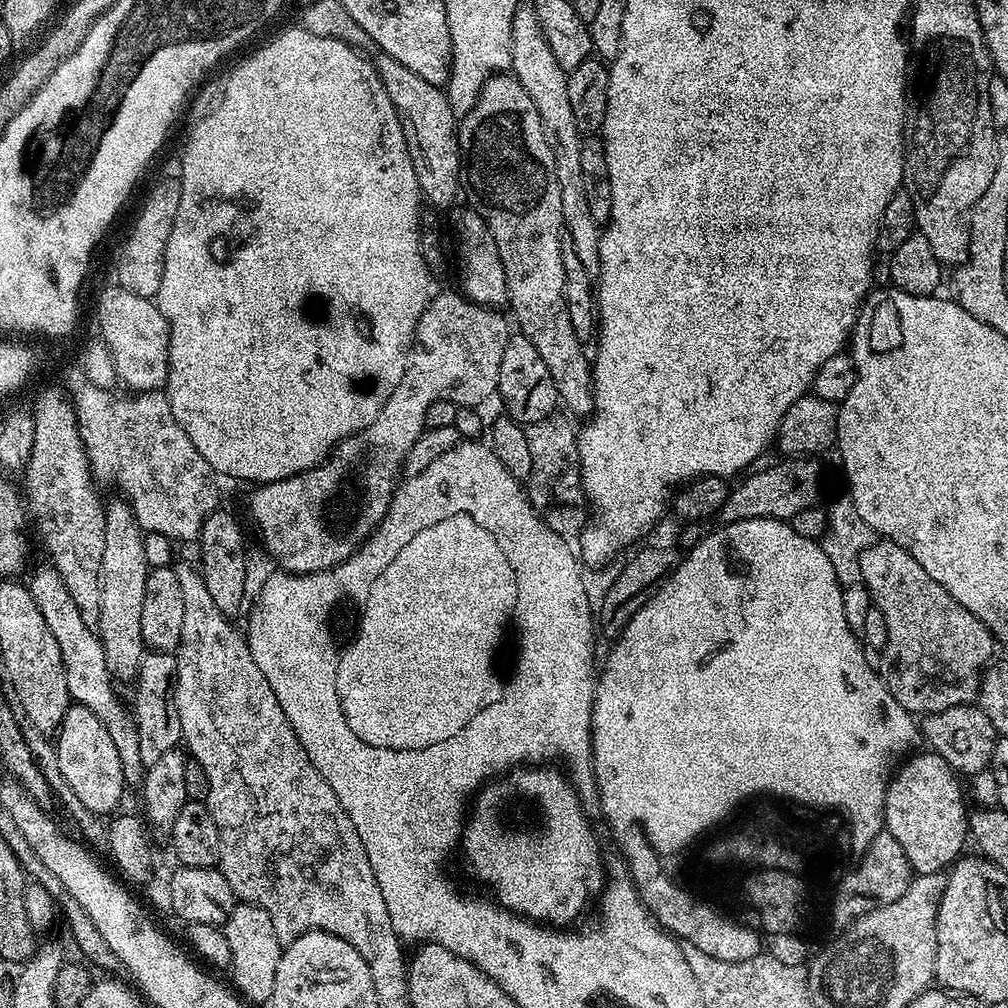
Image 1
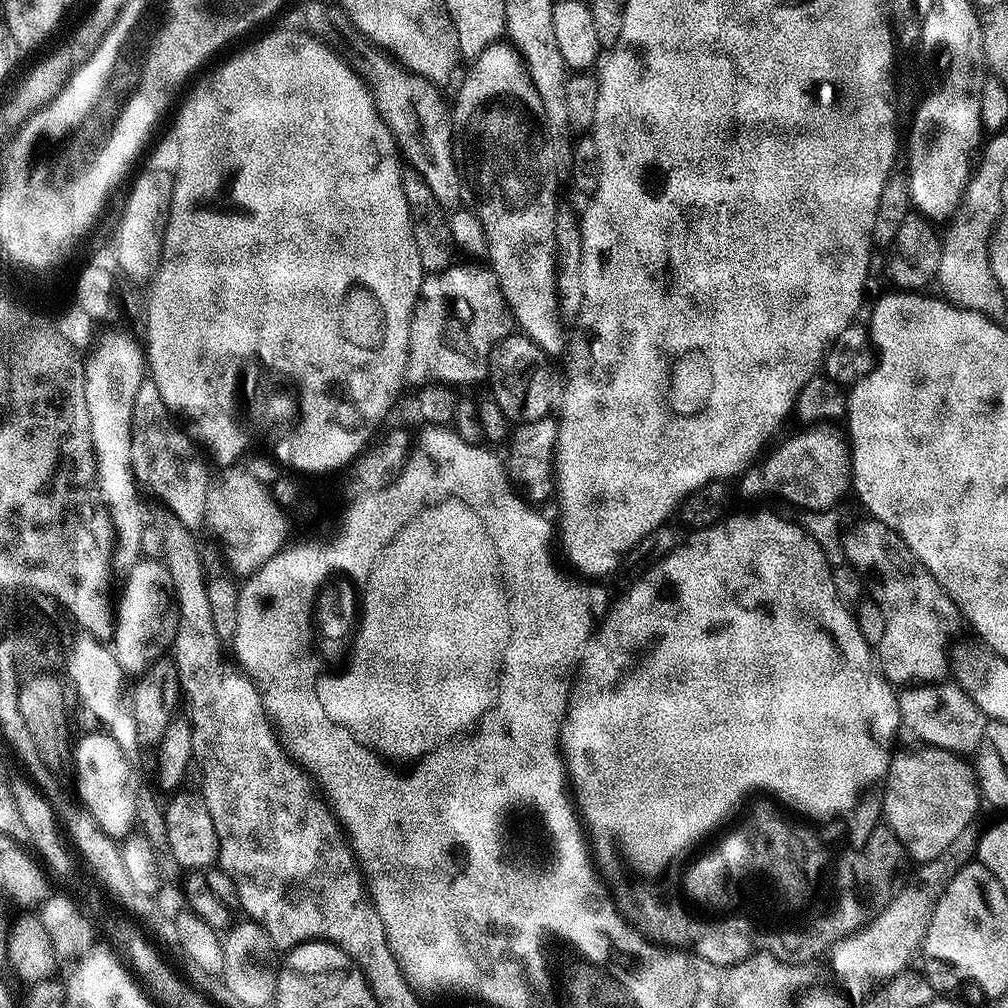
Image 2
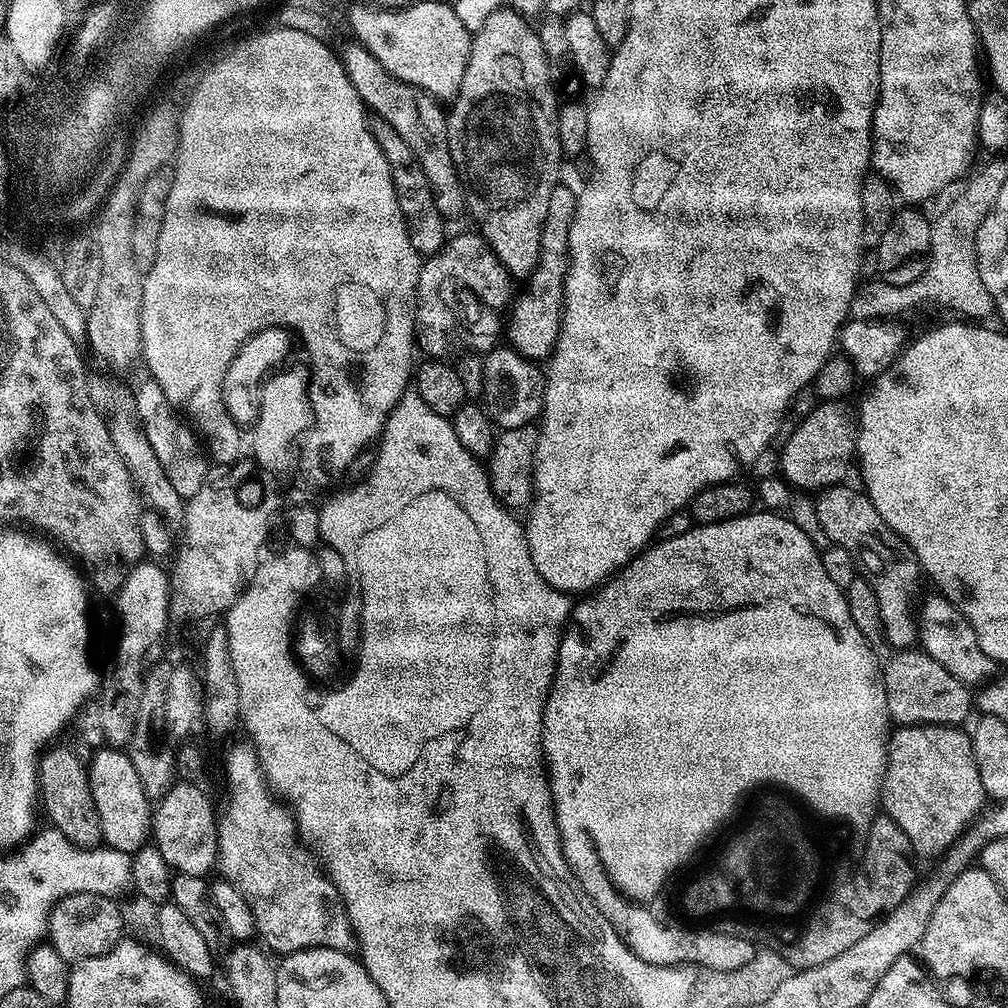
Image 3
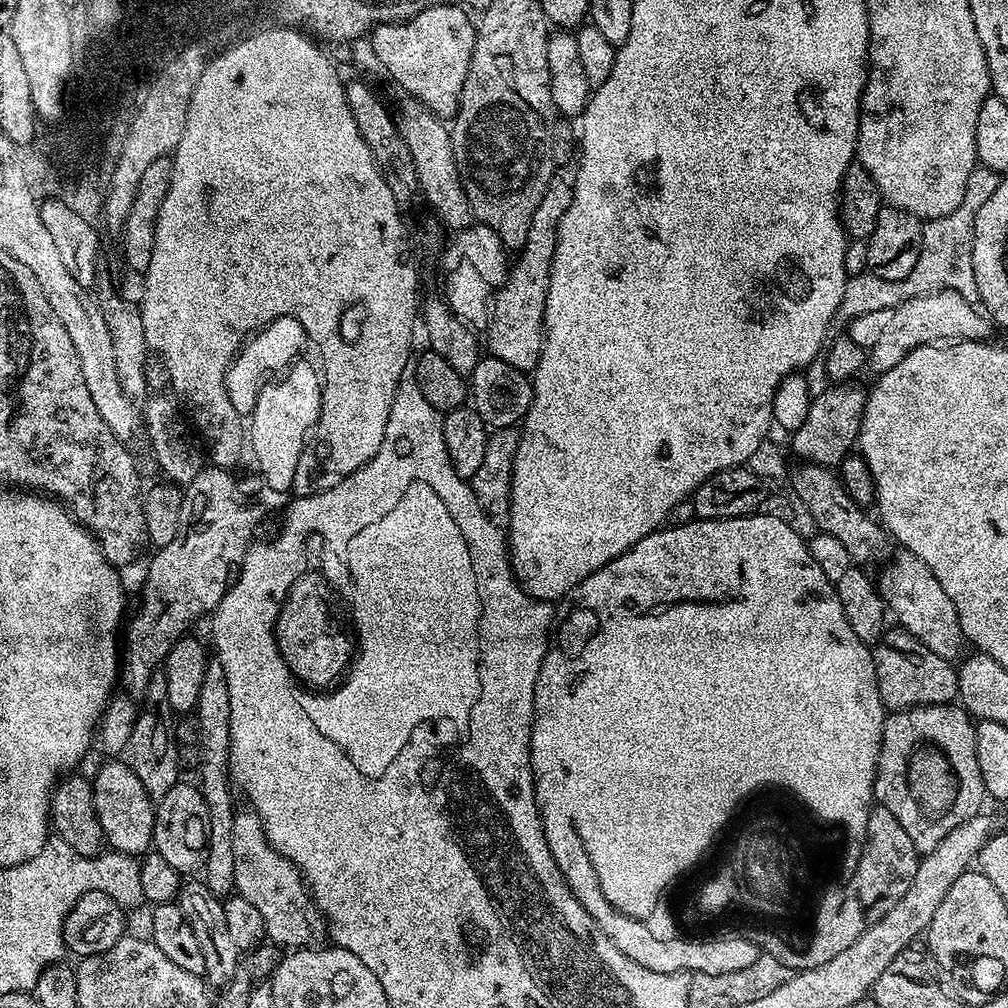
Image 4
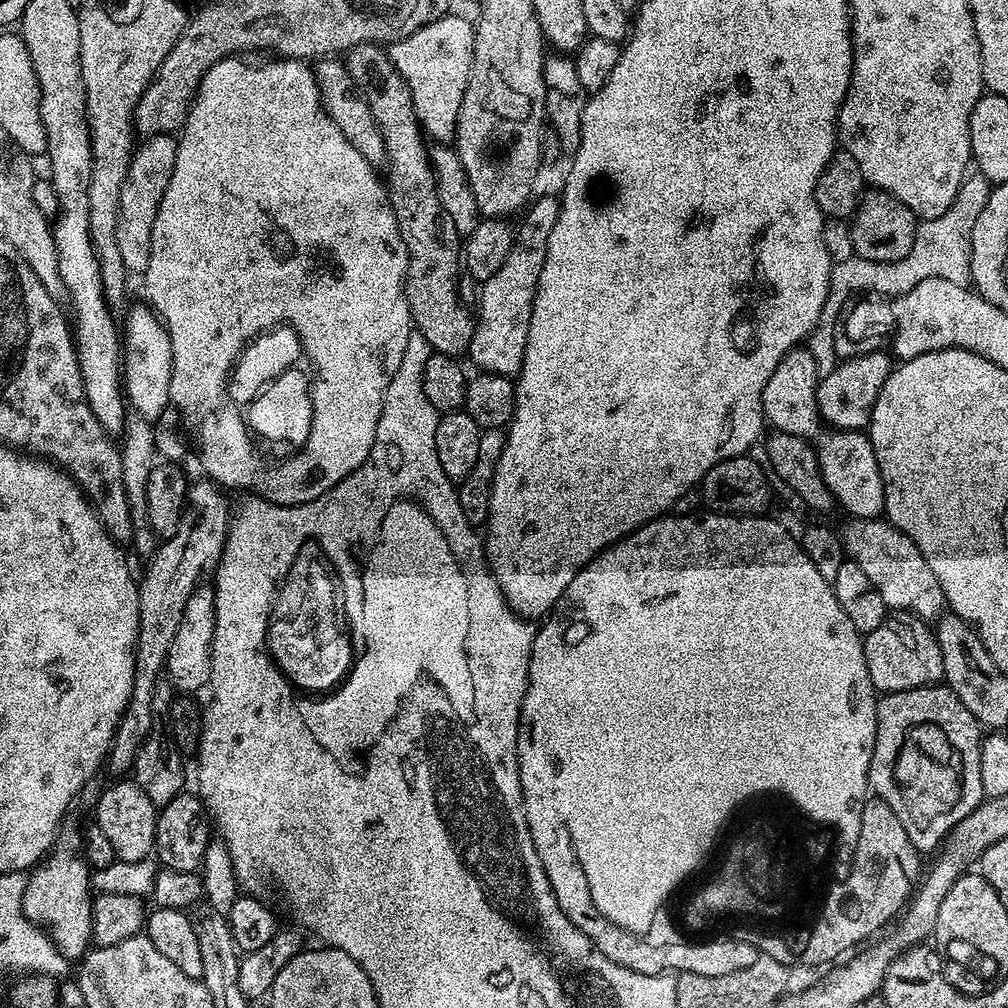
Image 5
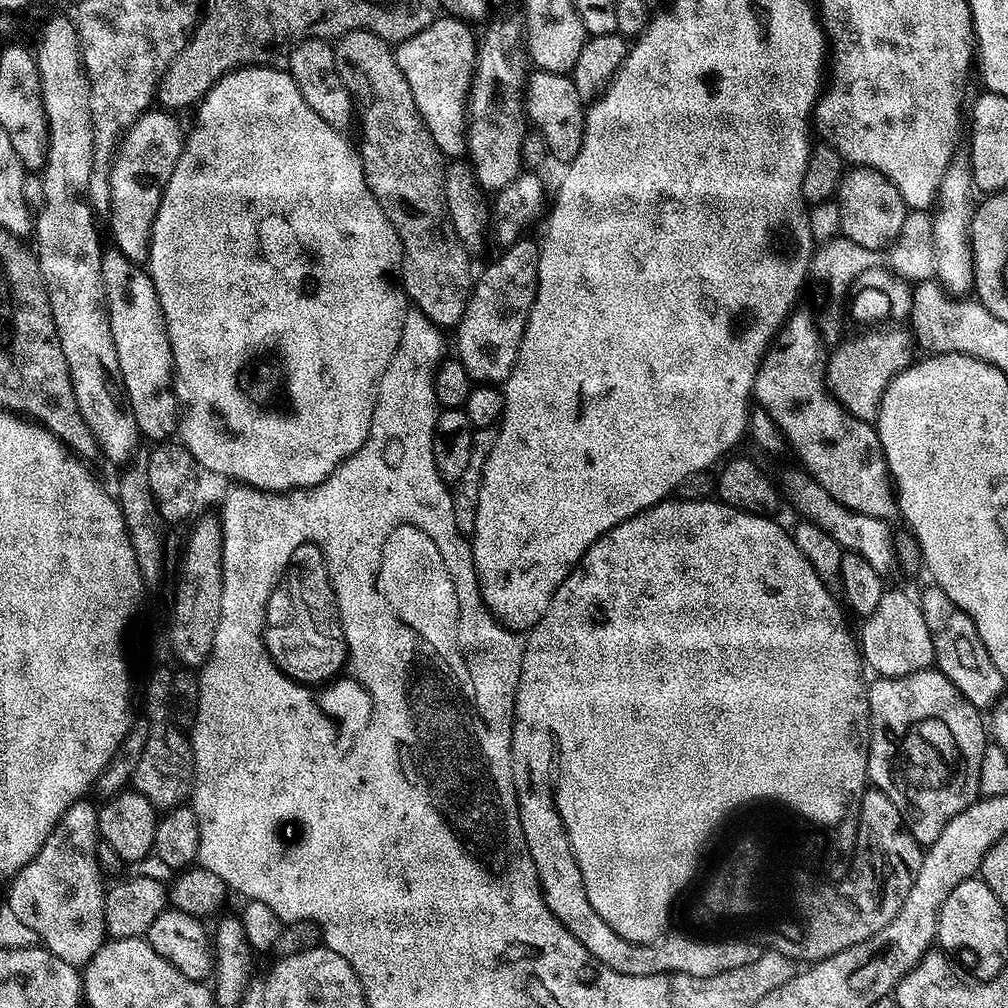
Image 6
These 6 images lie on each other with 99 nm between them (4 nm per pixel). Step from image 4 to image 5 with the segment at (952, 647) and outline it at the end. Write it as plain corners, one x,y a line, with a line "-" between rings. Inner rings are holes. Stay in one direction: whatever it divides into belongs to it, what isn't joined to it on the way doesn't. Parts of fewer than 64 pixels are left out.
852,518
842,531
842,543
845,553
862,570
866,570
866,578
882,594
885,609
897,608
900,612
913,612
920,622
932,622
945,611
946,605
942,586
938,586
938,578
934,578
934,570
922,558
918,546
900,529
894,527
884,518

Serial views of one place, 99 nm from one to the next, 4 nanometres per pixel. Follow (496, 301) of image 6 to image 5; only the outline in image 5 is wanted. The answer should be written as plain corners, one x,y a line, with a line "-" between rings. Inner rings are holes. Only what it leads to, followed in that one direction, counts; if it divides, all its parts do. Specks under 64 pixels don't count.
559,195
538,196
527,205
523,213
524,221
520,228
518,224
515,229
506,262
498,266
498,270
489,280
479,285
480,313
477,311
474,316
472,341
467,355
472,356
473,362
477,364
475,367
481,372
515,378
519,376
520,367
524,365
526,338
530,334
530,314
534,306
538,278
546,262
546,242
550,238
550,230
554,230
554,222
558,222
560,213

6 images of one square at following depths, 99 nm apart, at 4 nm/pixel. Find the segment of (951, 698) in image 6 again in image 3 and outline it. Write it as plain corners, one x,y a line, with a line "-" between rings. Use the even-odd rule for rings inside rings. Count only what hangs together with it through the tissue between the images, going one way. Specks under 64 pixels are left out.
900,726
891,733
882,808
910,838
917,857
948,852
986,804
969,733
960,731
954,726

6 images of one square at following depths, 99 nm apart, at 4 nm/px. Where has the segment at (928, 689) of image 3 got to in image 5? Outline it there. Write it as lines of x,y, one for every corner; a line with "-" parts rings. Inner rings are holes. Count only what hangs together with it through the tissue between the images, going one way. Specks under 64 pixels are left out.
885,622
878,630
863,637
866,654
866,670
870,670
870,682
877,693
905,692
915,688
936,686
944,680
942,650
929,625
924,622
913,623
913,628
891,628

